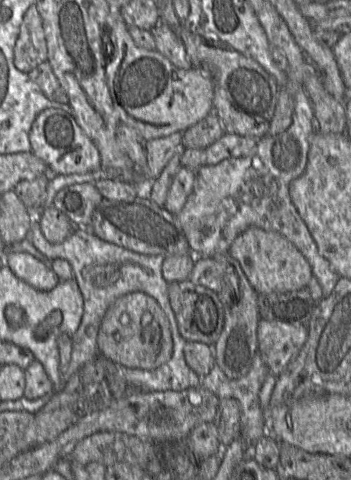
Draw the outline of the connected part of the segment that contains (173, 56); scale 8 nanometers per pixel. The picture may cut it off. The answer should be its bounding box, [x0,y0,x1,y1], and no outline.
[151,22,195,70]

